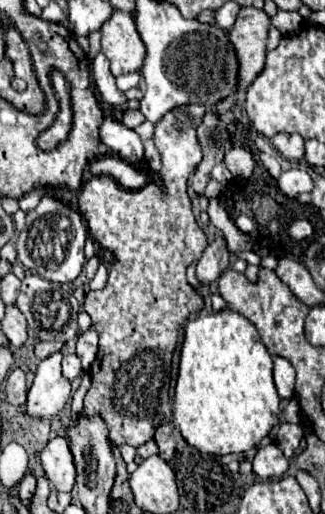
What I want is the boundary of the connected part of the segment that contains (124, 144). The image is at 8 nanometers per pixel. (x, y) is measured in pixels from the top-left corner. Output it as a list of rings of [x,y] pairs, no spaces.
[[[107,117],[101,123],[99,133],[101,133],[101,141],[107,147],[111,147],[115,153],[119,153],[125,161],[139,163],[143,159],[143,143],[133,129]]]

